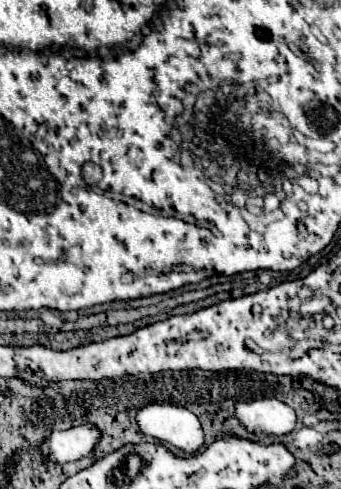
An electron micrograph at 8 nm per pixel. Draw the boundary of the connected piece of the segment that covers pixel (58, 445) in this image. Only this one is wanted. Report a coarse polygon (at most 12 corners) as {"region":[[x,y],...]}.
{"region":[[94,423],[52,431],[42,455],[52,463],[86,457],[102,439]]}

